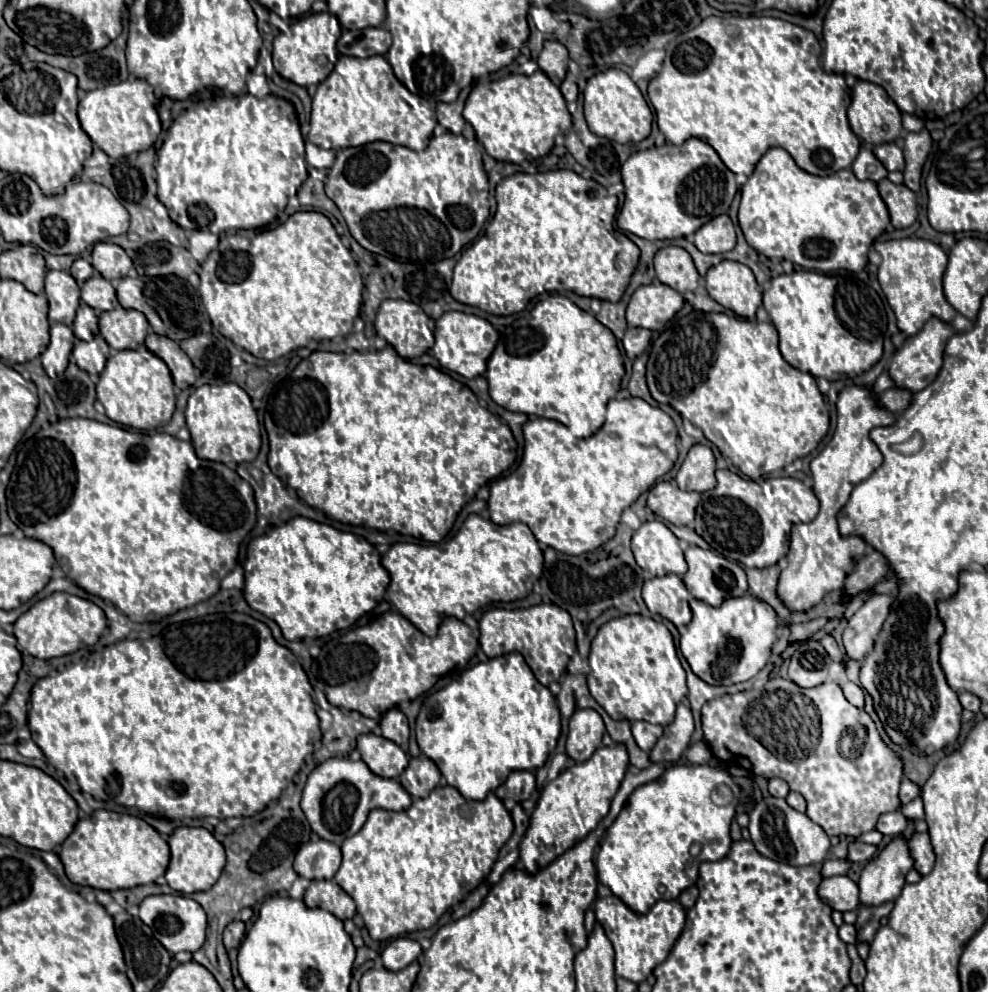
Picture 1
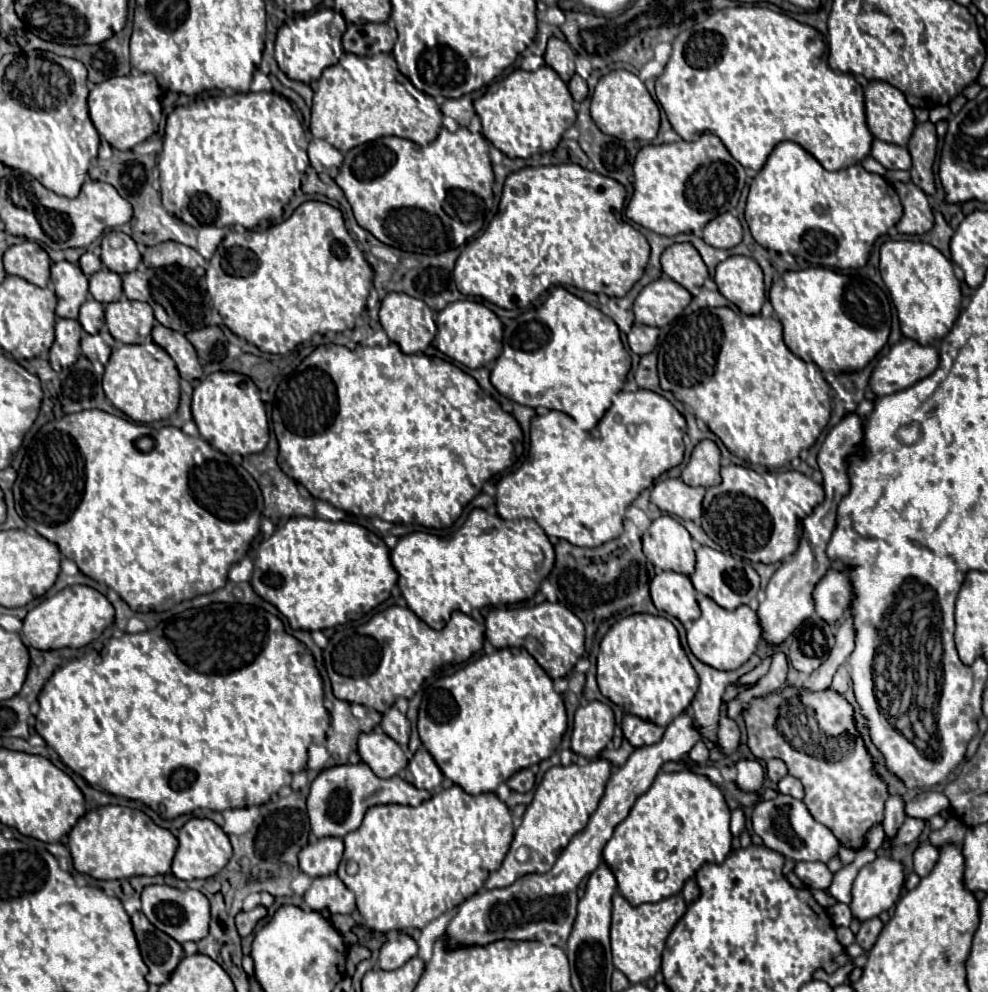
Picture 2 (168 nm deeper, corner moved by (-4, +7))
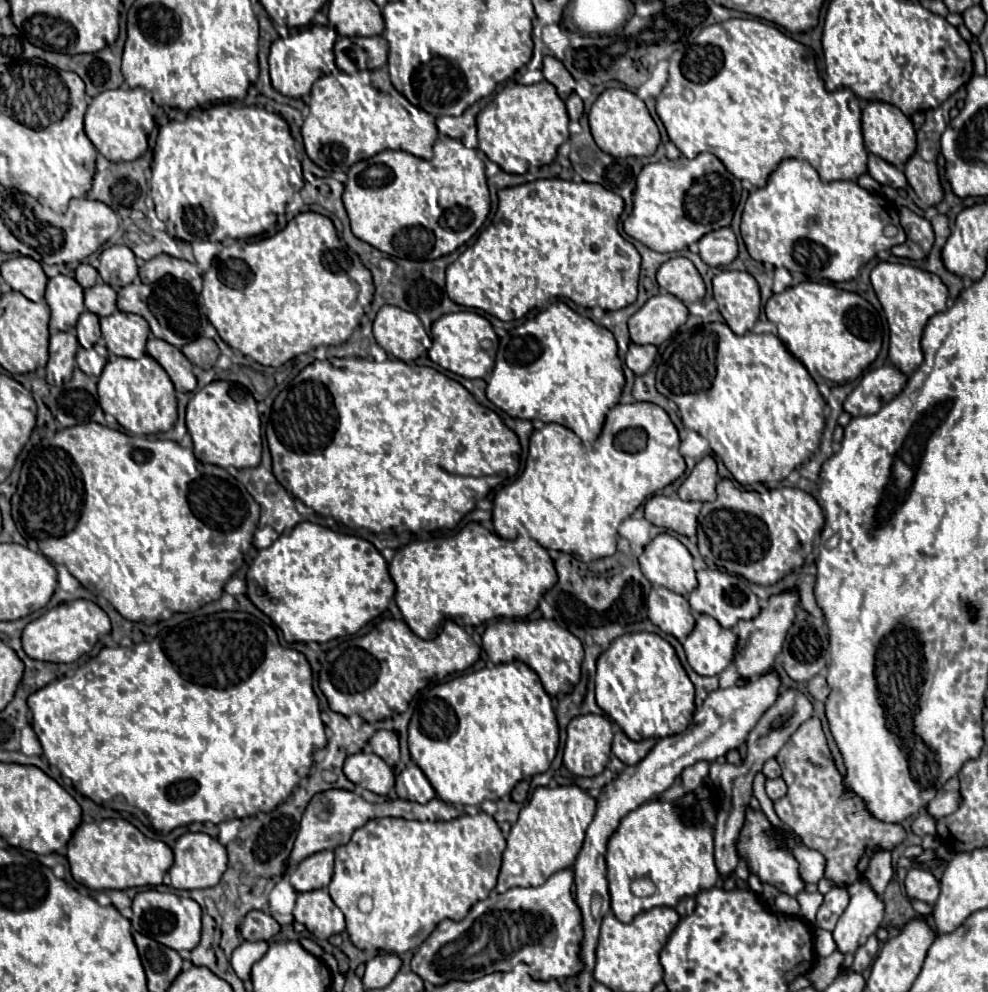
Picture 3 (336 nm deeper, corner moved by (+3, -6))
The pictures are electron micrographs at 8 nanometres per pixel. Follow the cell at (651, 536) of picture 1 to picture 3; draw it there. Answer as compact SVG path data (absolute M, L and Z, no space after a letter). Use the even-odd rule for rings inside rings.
M657 535L639 557L643 575L661 587L667 587L683 597L687 597L695 587L693 557L687 547L673 535Z

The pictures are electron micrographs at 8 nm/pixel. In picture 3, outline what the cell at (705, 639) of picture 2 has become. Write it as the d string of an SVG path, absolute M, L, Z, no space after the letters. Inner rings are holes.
M699 615L697 625L683 643L689 665L699 675L719 675L733 659L737 635L719 627L709 615Z

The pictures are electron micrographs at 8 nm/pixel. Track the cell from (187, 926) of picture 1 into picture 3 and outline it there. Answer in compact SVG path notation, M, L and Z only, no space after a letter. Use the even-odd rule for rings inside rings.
M147 889L135 895L131 909L133 909L131 925L141 935L147 935L175 951L181 951L181 949L191 951L197 947L201 937L201 907L197 901L177 897L175 893L161 893L155 889Z

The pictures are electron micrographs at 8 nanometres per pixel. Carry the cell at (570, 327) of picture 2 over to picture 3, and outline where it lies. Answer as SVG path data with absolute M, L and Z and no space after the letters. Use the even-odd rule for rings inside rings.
M557 301L537 317L527 319L525 323L509 331L509 339L499 347L495 369L487 381L487 399L511 417L559 423L571 429L583 441L595 441L603 429L607 411L619 403L625 385L622 364L611 331L607 331L605 327L601 329L601 325L593 323L587 317L581 317L565 303Z

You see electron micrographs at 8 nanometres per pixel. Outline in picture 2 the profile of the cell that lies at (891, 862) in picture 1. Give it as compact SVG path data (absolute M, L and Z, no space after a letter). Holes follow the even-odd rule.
M880 854L874 862L866 864L858 872L858 876L854 880L854 886L852 886L852 904L850 904L852 914L862 922L862 920L878 916L882 910L890 910L896 904L896 900L900 898L902 886L904 886L904 868L902 868L902 862L892 860L888 854Z

